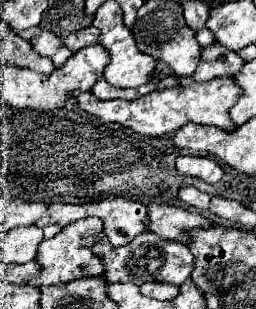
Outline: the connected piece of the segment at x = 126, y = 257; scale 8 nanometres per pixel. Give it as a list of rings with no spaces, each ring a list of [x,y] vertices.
[[[101,232],[101,240],[97,240],[93,252],[105,260],[105,278],[109,282],[133,282],[137,286],[145,282],[169,282],[181,286],[193,272],[193,254],[189,248],[181,242],[165,240],[153,232],[143,232],[141,236],[135,236],[131,244],[119,248],[111,246],[105,232]]]

